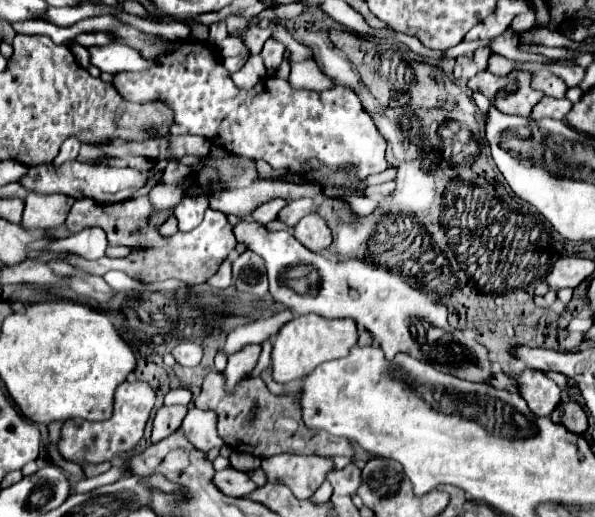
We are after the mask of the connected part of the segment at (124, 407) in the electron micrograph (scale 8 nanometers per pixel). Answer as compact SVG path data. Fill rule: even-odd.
M130 379L130 381L120 383L114 395L114 411L110 419L100 421L100 423L88 423L86 419L74 419L72 423L62 425L60 441L58 441L58 451L62 459L76 463L76 465L104 463L104 461L112 461L114 457L134 449L144 435L144 427L154 407L154 397L156 397L154 389L144 381Z

